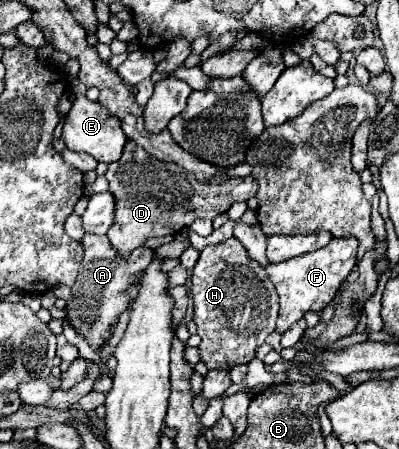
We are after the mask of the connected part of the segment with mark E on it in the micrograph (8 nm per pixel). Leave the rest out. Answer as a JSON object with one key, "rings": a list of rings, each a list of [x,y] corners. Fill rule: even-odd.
{"rings":[[[76,78],[70,82],[70,90],[74,92],[74,104],[66,116],[66,124],[62,130],[62,138],[66,140],[66,146],[74,152],[86,152],[92,154],[98,162],[116,162],[122,156],[124,144],[126,144],[126,134],[122,132],[122,124],[120,118],[112,116],[102,104],[98,102],[90,102],[86,98],[86,86],[80,84]]]}

